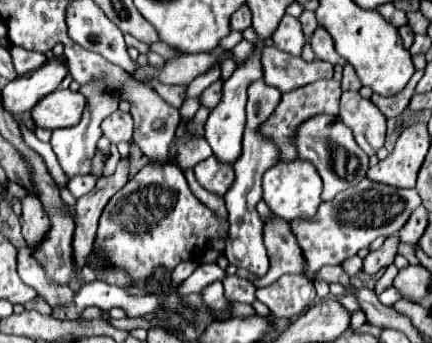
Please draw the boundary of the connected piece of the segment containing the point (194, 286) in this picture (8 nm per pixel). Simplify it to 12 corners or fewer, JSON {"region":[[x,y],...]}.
{"region":[[200,264],[182,284],[180,294],[202,292],[224,280],[216,264]]}

